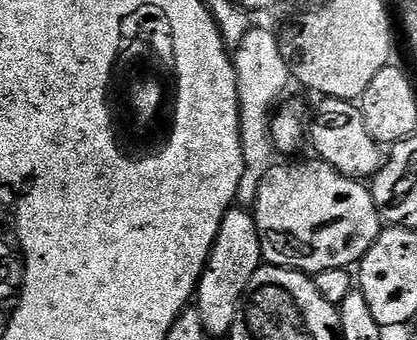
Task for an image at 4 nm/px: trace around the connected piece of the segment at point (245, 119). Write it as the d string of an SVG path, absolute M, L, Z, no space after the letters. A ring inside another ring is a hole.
M252 27L234 49L234 64L236 67L236 86L238 87L238 107L240 108L240 139L242 145L242 183L238 183L235 204L240 207L255 206L258 187L262 187L262 179L268 168L274 164L272 148L271 124L276 100L284 93L288 81L290 85L290 70L286 59L282 59L280 42L277 34L268 29Z

